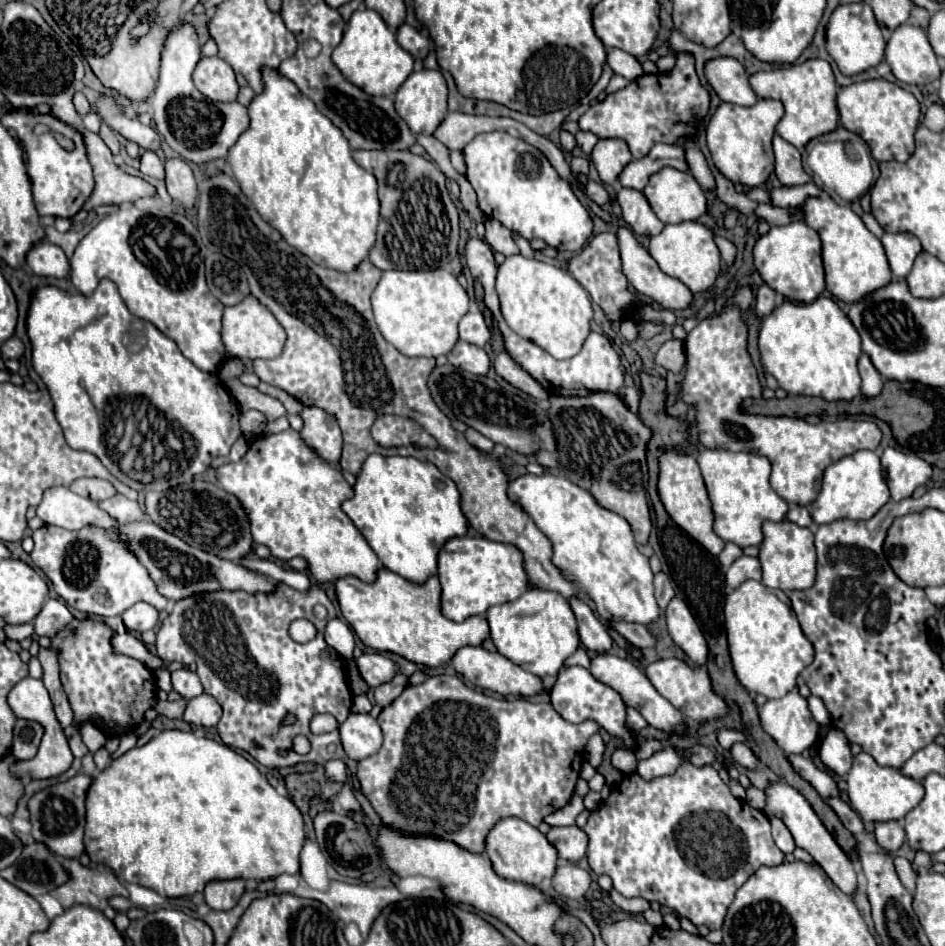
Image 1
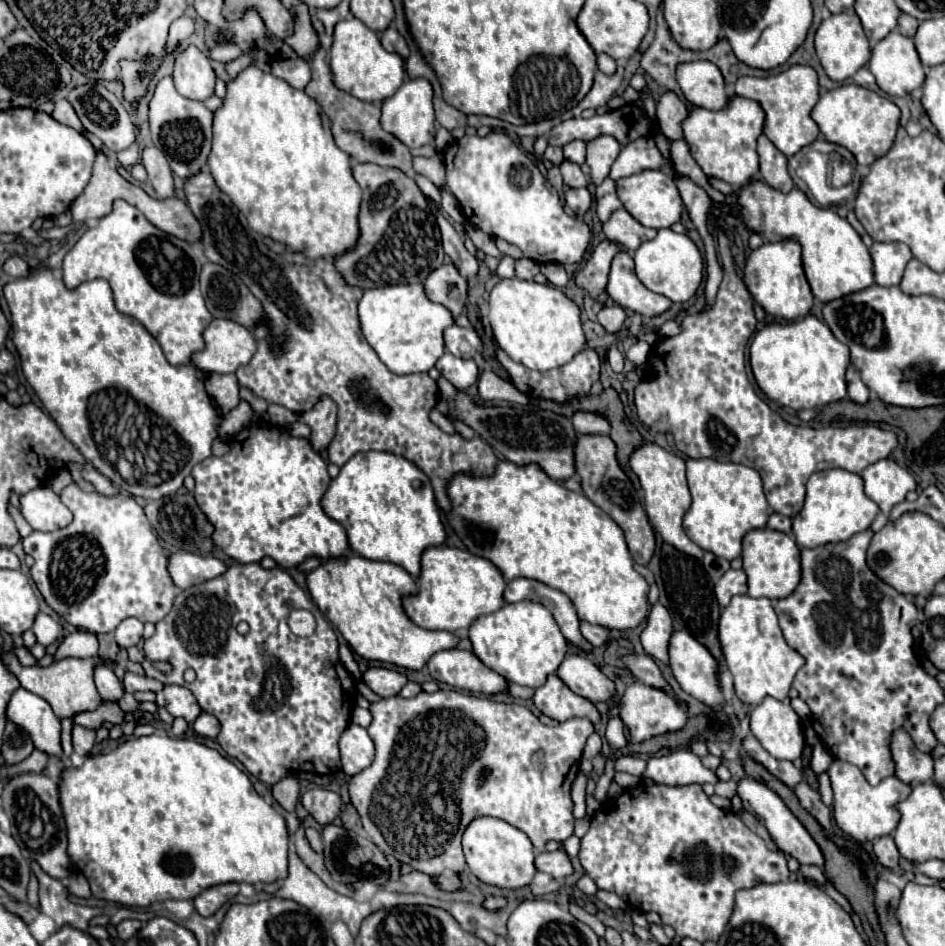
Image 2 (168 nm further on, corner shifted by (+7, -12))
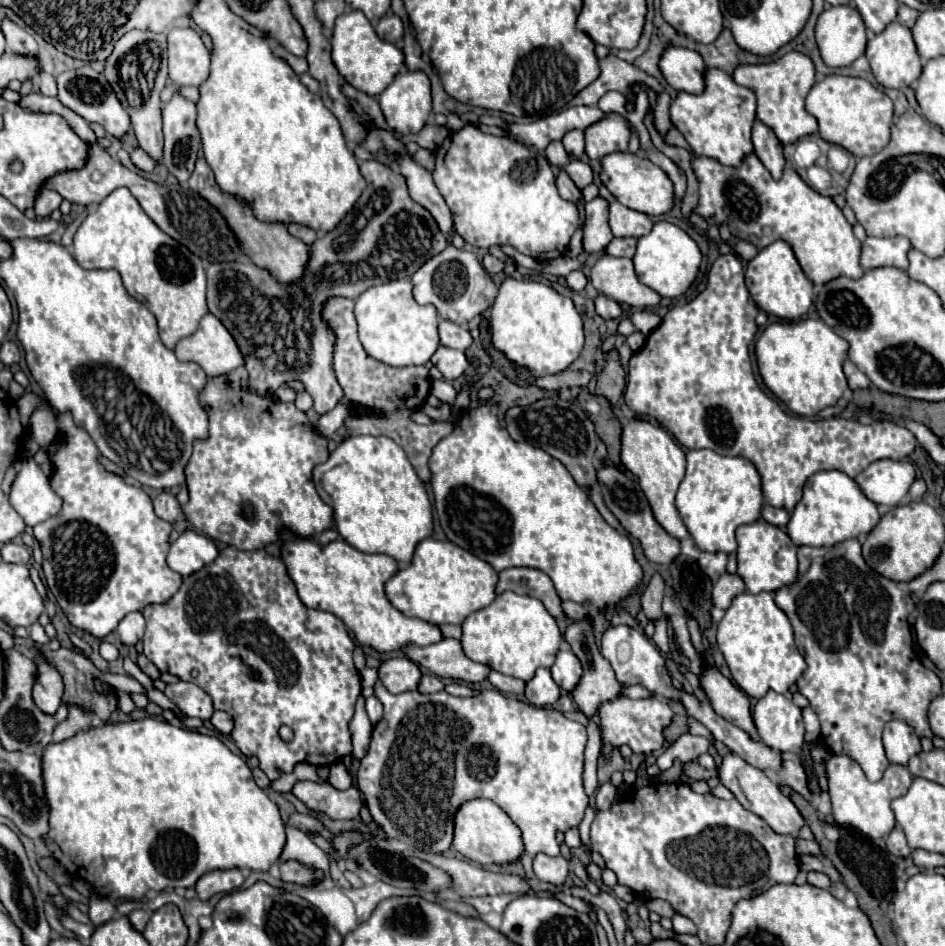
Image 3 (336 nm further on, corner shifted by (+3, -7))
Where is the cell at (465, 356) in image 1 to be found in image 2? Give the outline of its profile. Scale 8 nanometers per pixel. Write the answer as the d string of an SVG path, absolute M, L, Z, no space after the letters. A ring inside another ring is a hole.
M444 353L438 359L436 369L458 389L468 389L478 381L478 365L472 359L460 359L452 353Z

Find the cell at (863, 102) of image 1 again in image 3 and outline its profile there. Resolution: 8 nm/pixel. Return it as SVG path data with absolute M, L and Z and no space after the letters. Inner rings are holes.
M836 74L826 76L808 92L806 110L818 120L818 134L822 140L838 144L858 158L874 156L874 152L880 152L890 140L890 126L894 116L892 100L864 78Z

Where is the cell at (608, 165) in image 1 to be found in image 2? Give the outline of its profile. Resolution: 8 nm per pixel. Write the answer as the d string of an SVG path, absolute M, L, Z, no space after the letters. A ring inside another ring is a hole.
M602 135L588 143L586 163L592 171L590 175L592 175L594 185L600 185L608 177L610 167L614 163L614 159L618 157L618 153L620 153L620 145L618 145L618 141L614 141L614 137Z

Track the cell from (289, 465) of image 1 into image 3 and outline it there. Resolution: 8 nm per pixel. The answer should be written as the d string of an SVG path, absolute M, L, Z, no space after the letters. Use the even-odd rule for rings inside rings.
M244 366L228 372L226 376L224 374L222 376L208 376L206 386L198 394L198 400L200 400L202 406L208 408L210 426L208 426L208 438L194 440L194 452L192 452L192 456L190 456L190 460L188 460L186 468L184 468L190 500L182 508L182 512L184 512L184 518L194 526L194 530L206 534L212 540L220 540L220 542L232 544L232 546L242 548L242 550L254 550L254 548L264 548L266 544L278 542L278 524L290 524L290 528L294 528L294 532L302 532L302 536L316 536L316 534L320 534L320 532L334 526L332 524L332 508L322 502L322 498L318 496L318 492L314 488L314 482L310 480L310 472L314 470L314 464L320 464L328 456L328 440L314 430L314 426L310 424L310 420L308 420L308 416L304 412L300 412L292 402L288 402L288 404L280 402L270 394L258 396L256 390L252 390L250 384L248 384L248 372L246 372Z

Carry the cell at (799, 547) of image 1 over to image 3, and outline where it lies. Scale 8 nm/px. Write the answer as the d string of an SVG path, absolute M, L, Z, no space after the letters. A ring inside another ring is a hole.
M764 520L744 524L736 530L738 550L736 550L736 562L738 562L738 576L744 580L746 590L750 594L758 592L774 592L786 584L792 584L796 580L798 572L798 560L796 560L796 544L790 540L790 536L780 530L778 526L766 524Z

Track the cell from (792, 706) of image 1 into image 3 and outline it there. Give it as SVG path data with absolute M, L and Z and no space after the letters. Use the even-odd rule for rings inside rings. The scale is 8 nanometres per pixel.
M770 690L752 710L754 724L766 746L776 752L800 752L804 744L802 710L786 696Z

